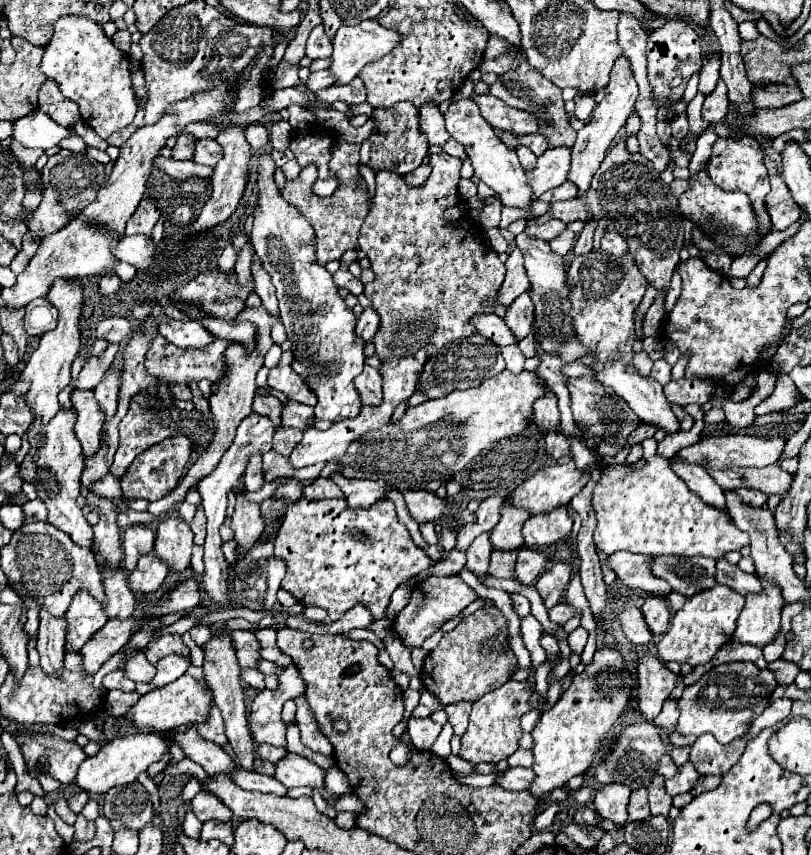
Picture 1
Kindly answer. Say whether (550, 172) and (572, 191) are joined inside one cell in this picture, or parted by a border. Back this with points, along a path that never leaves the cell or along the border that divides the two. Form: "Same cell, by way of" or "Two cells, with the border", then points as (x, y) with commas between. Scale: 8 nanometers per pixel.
Two cells, with the border (539, 198), (542, 194), (544, 194), (544, 192), (552, 190), (552, 188), (557, 188), (558, 186), (564, 184), (564, 182), (568, 181)

